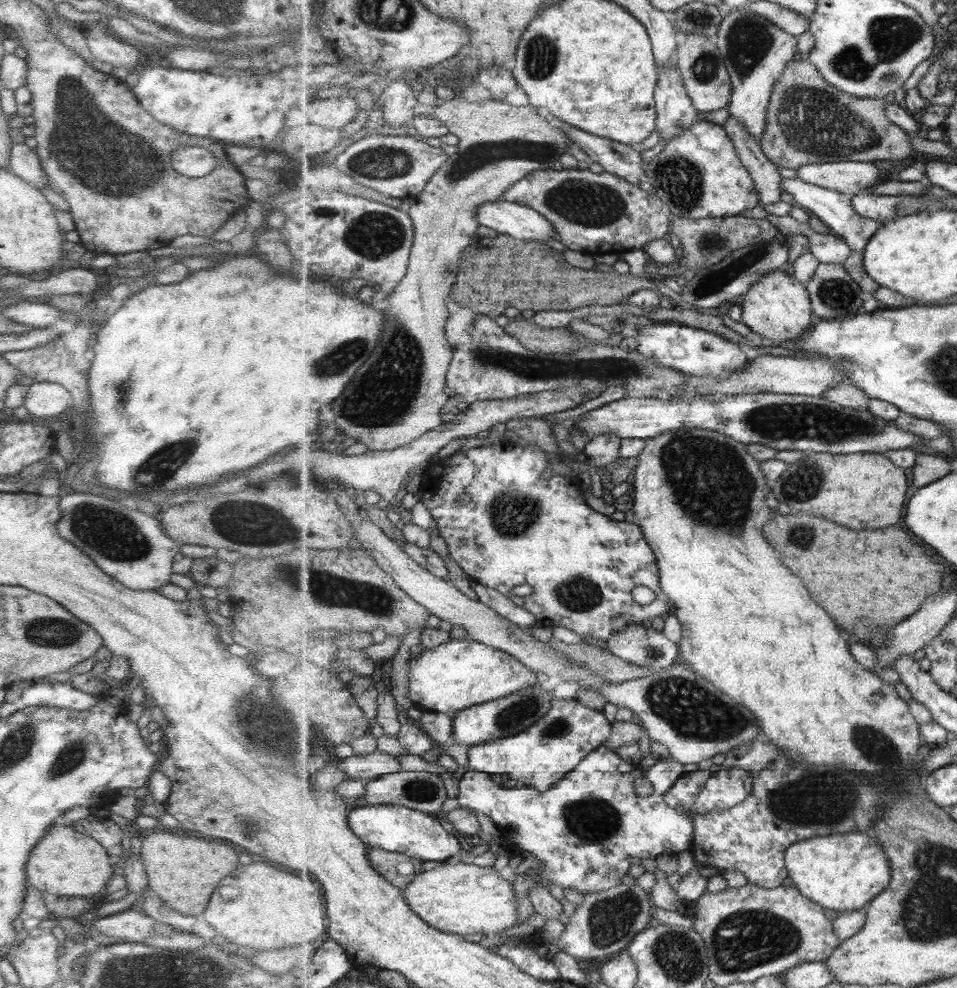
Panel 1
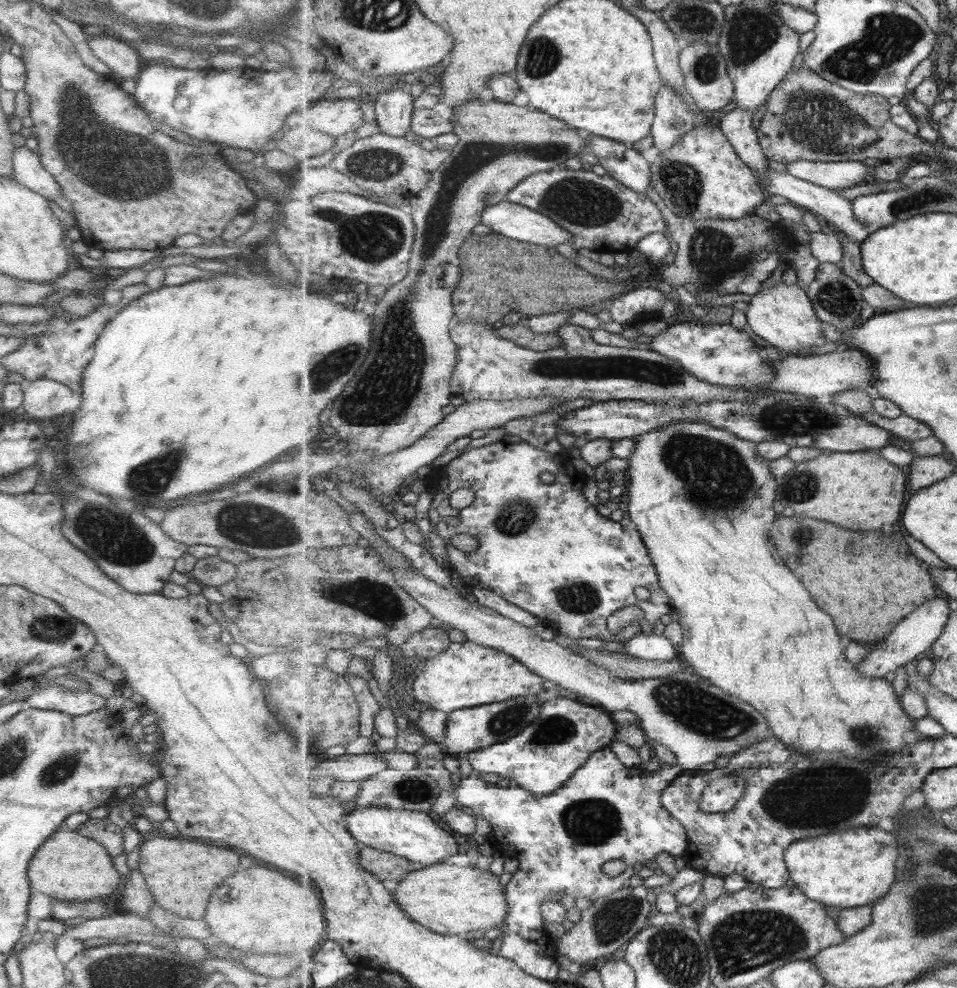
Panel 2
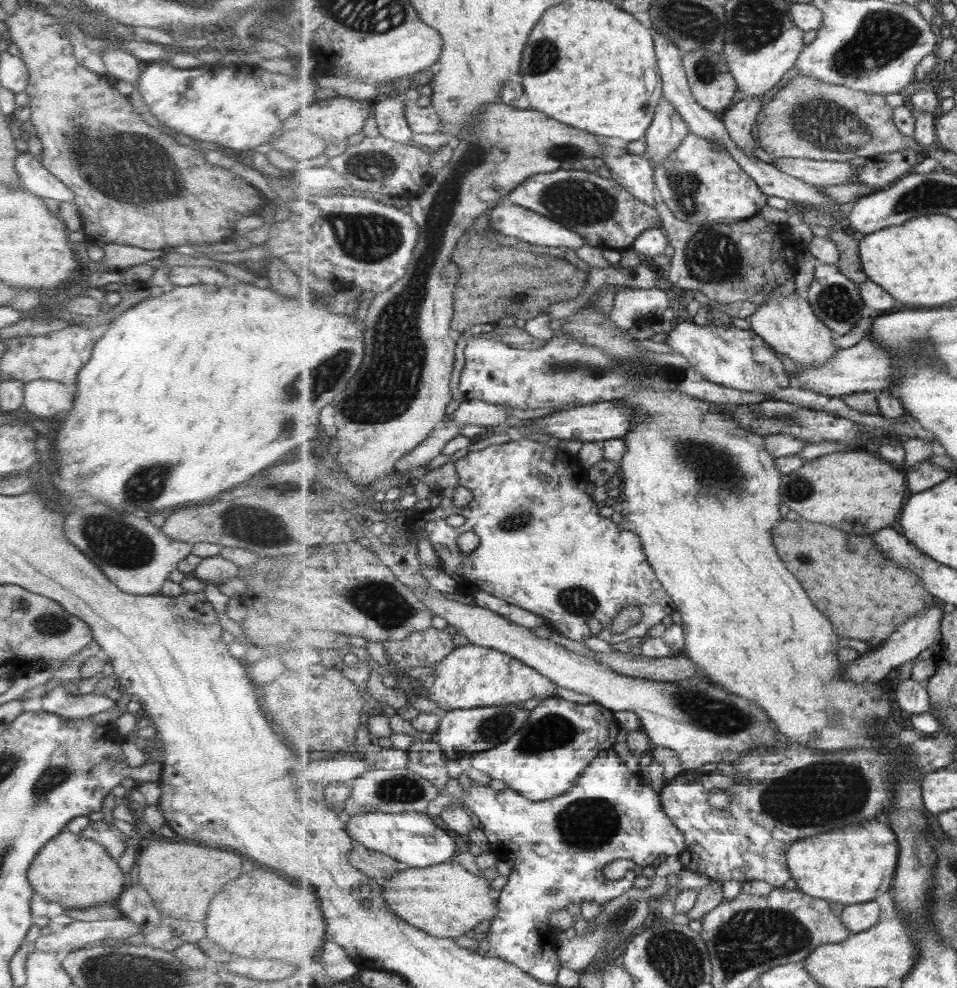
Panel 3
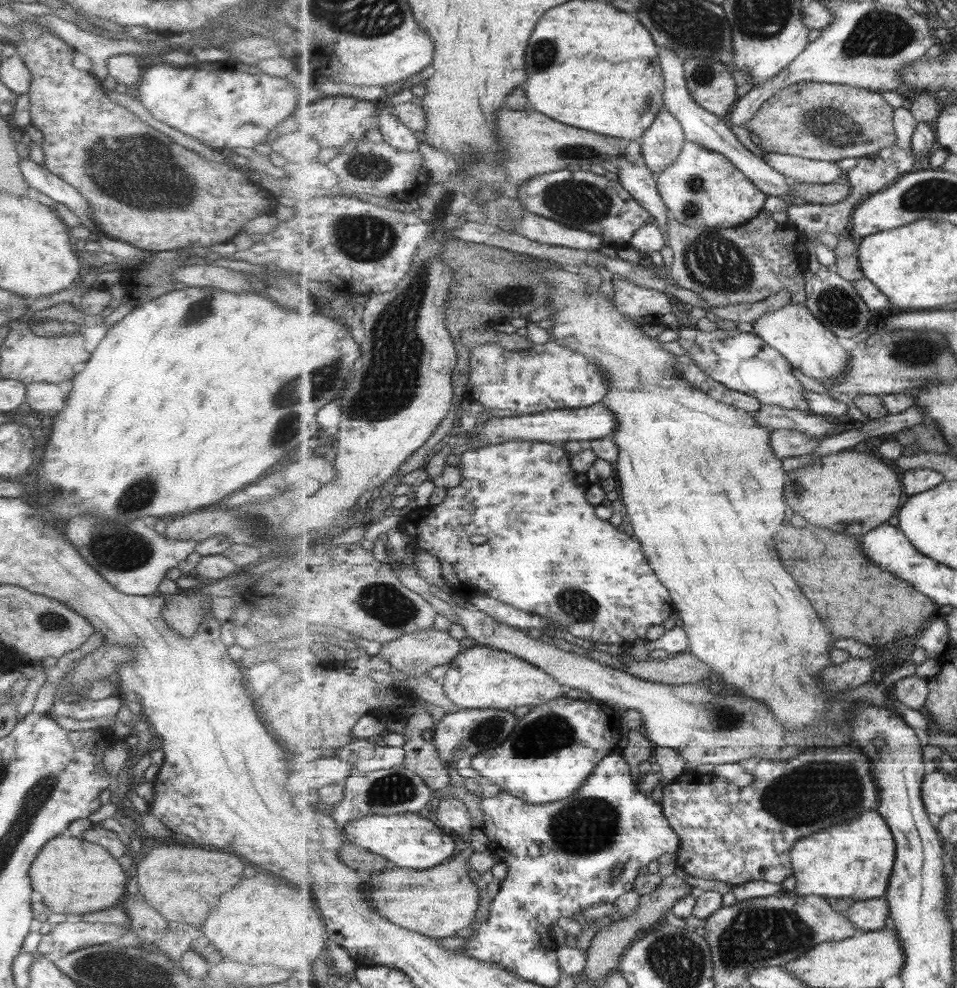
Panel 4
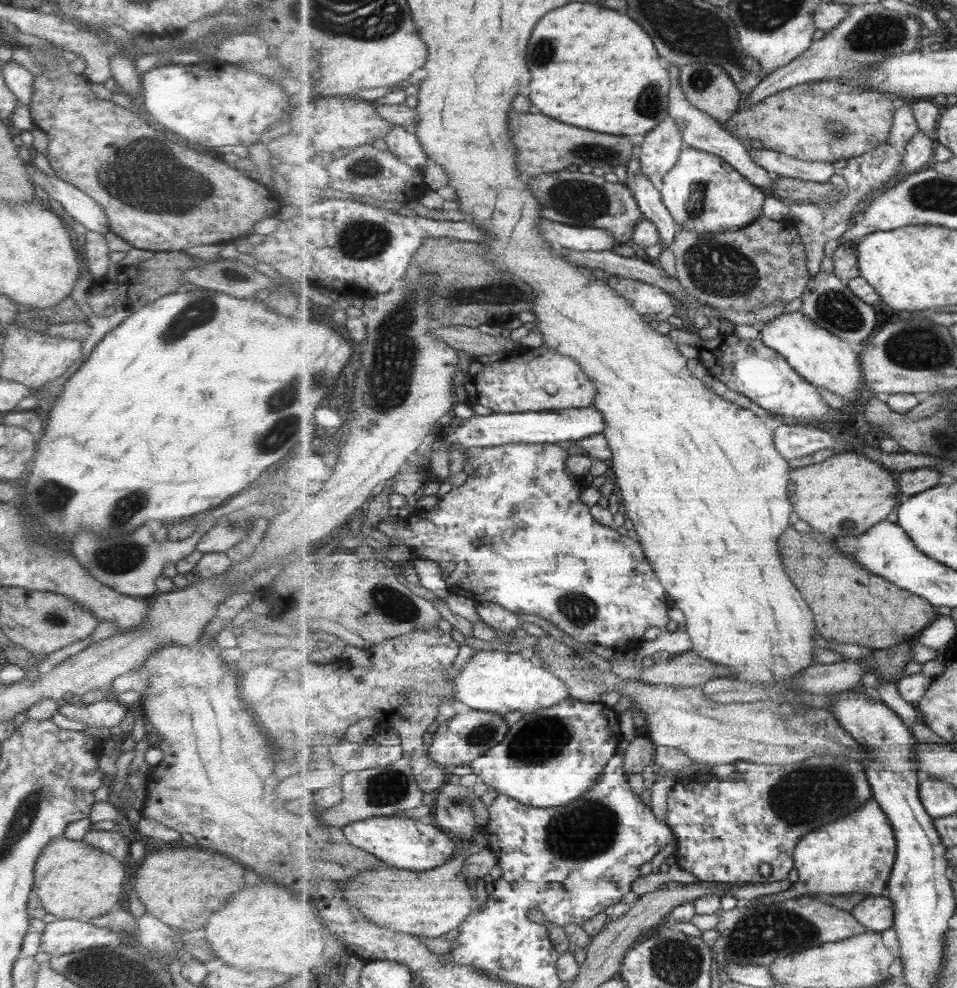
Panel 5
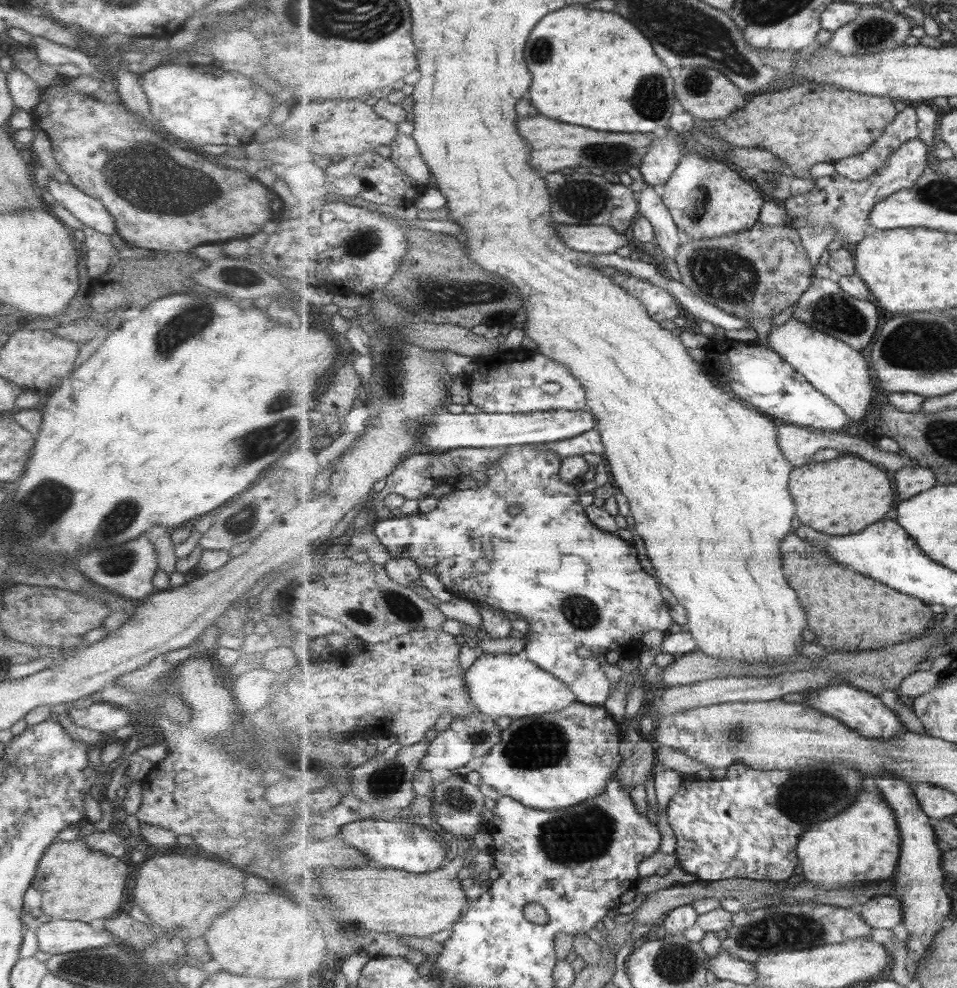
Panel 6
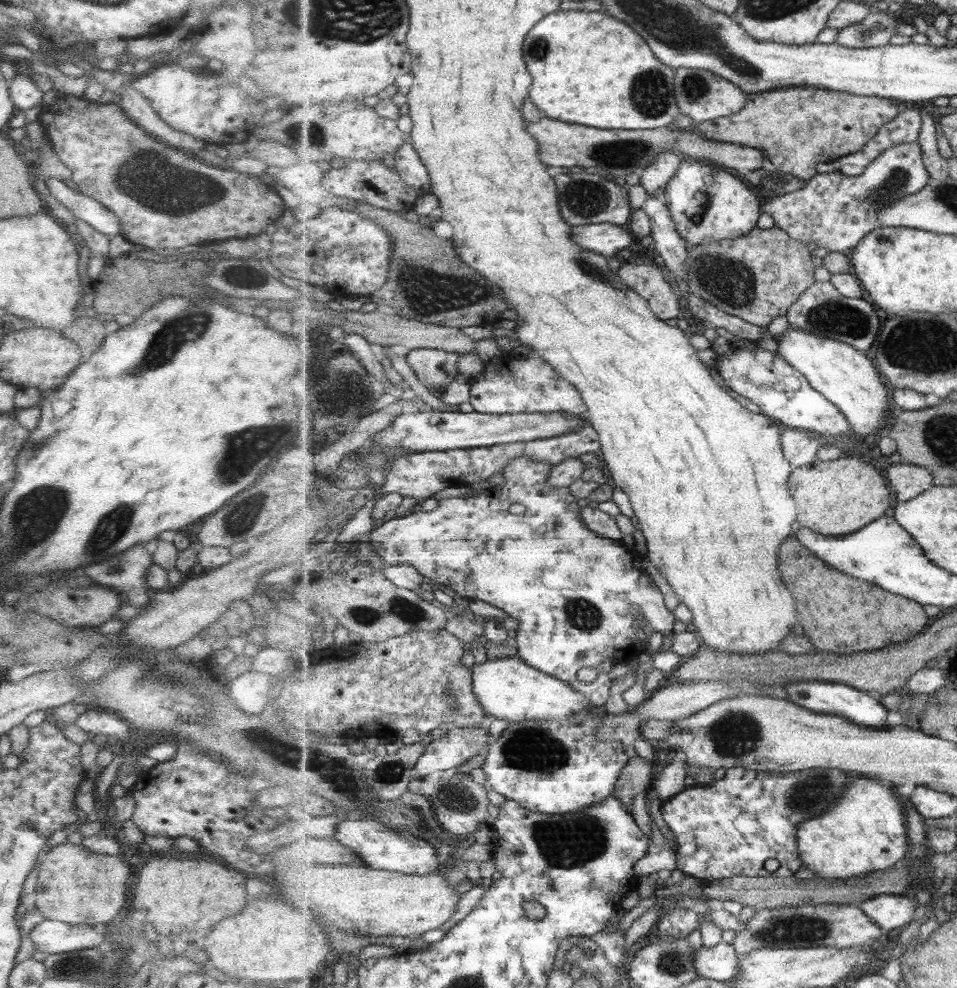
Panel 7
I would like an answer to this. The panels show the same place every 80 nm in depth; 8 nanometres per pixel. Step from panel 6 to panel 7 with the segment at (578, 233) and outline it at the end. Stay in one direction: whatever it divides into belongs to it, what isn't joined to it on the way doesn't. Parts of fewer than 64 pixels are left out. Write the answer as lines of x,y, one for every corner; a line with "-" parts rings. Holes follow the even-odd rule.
601,223
574,226
572,238
581,248
587,248
607,258
616,258
618,252
633,244
635,236
627,227

